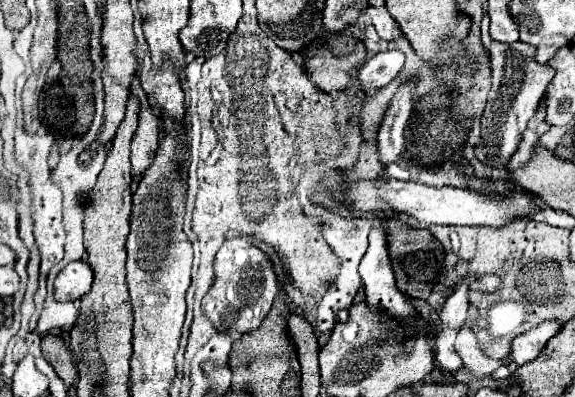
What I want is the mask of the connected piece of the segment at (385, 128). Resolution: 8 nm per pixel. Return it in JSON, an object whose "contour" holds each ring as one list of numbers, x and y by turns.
{"contour":[[405,84,397,92,397,96,391,100,391,106,381,122,379,134,377,134,377,146,379,146,379,162,383,166,389,166,397,162,405,148,405,124,411,114,411,86]]}

